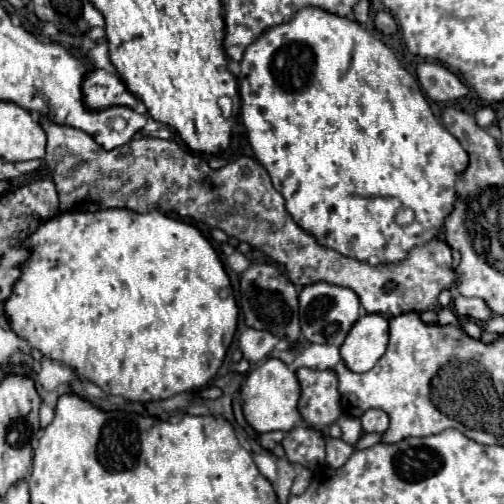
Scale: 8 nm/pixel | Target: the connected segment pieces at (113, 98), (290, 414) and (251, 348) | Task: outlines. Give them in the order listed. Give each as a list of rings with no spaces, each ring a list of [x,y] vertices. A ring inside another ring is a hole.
[[[94,69],[86,75],[84,85],[84,103],[90,109],[106,109],[112,105],[126,105],[136,109],[136,97],[126,89],[120,77],[106,73],[104,69]]]
[[[266,359],[258,367],[248,371],[248,377],[240,389],[244,401],[244,417],[258,433],[270,431],[292,431],[296,423],[302,419],[298,413],[298,399],[300,399],[300,383],[296,373],[284,365],[280,359]]]
[[[246,329],[240,339],[238,339],[238,345],[240,345],[240,351],[244,353],[244,359],[248,359],[250,363],[258,363],[262,361],[264,357],[270,355],[270,351],[274,349],[274,345],[278,343],[280,339],[274,337],[272,333],[266,333],[266,331],[258,331],[258,329]]]

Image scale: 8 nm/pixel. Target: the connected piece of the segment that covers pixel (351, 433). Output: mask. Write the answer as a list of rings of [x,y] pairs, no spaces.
[[[340,417],[338,419],[338,425],[342,427],[342,439],[346,441],[346,443],[350,443],[350,445],[354,445],[356,441],[358,441],[358,435],[360,435],[360,431],[362,431],[362,425],[360,425],[360,421],[358,419],[352,419],[352,417]]]

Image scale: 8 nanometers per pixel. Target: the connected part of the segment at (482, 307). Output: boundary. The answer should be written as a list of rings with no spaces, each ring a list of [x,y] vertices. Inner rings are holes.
[[[456,295],[454,297],[454,311],[456,311],[456,315],[460,315],[460,317],[464,317],[464,319],[468,319],[468,317],[472,317],[472,319],[476,319],[476,321],[488,321],[490,319],[490,309],[486,307],[486,303],[482,301],[482,299],[476,299],[476,297],[462,297],[462,295]]]

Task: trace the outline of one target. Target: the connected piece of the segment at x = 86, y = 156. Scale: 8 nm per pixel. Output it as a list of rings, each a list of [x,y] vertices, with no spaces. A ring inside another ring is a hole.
[[[40,117],[40,123],[48,135],[48,147],[46,147],[46,163],[52,171],[58,195],[60,195],[60,211],[100,211],[100,209],[128,209],[136,213],[148,213],[152,209],[162,209],[164,213],[174,213],[178,217],[190,217],[194,221],[204,221],[210,227],[222,229],[226,235],[236,237],[238,241],[246,241],[252,247],[264,251],[272,261],[278,265],[286,265],[286,277],[294,285],[306,287],[318,281],[326,281],[332,285],[348,287],[358,297],[362,307],[368,313],[380,313],[380,315],[400,315],[408,311],[428,311],[434,307],[434,301],[438,299],[438,293],[442,289],[454,289],[456,273],[452,271],[452,251],[450,247],[440,241],[432,239],[426,245],[414,247],[406,259],[398,263],[386,263],[386,265],[368,265],[354,257],[340,255],[334,249],[328,249],[324,245],[318,245],[316,237],[304,231],[300,225],[294,223],[288,211],[284,211],[284,197],[272,187],[270,175],[266,169],[256,163],[250,157],[236,159],[220,169],[210,169],[206,159],[200,153],[192,153],[184,149],[174,139],[162,141],[152,137],[134,139],[122,147],[116,147],[112,151],[102,149],[90,135],[84,131],[62,127],[50,123],[46,117]],[[138,161],[138,175],[130,173],[132,165]]]

